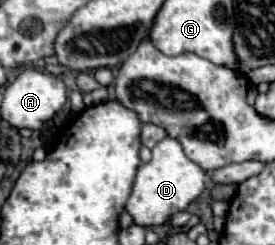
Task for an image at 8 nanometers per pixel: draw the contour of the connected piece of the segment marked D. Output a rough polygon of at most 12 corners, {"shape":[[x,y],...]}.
{"shape":[[177,139],[139,165],[125,209],[165,225],[203,193],[205,171]]}

